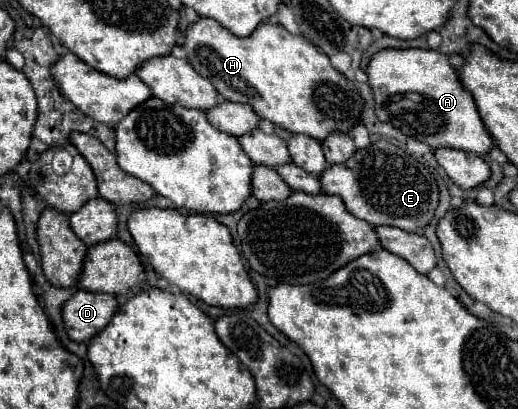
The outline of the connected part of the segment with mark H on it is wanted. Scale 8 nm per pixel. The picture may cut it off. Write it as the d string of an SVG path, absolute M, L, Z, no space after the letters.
M199 18L199 22L187 28L183 48L187 50L189 62L195 66L195 70L205 78L215 80L213 84L225 100L251 104L261 118L293 134L307 134L315 140L325 140L331 132L337 130L347 134L353 126L361 122L361 112L365 102L361 96L357 96L353 84L337 68L333 68L327 54L319 52L303 36L287 32L281 24L265 22L263 26L257 26L253 34L239 38L227 28L219 26L219 22L211 18Z

